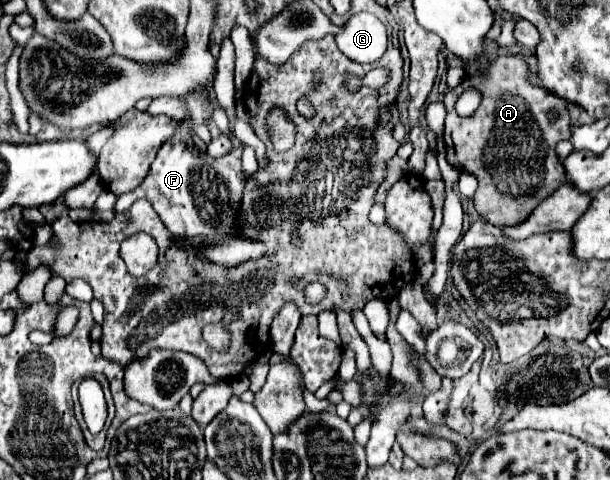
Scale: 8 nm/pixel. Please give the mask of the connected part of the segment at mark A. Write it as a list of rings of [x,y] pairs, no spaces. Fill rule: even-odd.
[[[499,56],[495,62],[489,64],[485,72],[475,72],[467,76],[457,88],[449,90],[445,96],[447,104],[447,124],[445,124],[445,144],[447,144],[447,160],[461,172],[475,174],[479,180],[477,194],[473,196],[475,210],[483,214],[483,218],[495,226],[515,226],[523,222],[537,202],[545,200],[553,190],[563,184],[561,174],[561,160],[555,154],[555,144],[559,140],[567,140],[571,134],[569,126],[569,112],[563,98],[551,94],[545,88],[539,88],[529,82],[527,78],[527,62],[517,56]],[[475,86],[481,94],[481,106],[467,118],[455,112],[455,102],[463,90]],[[557,112],[557,120],[549,120],[547,114]]]

